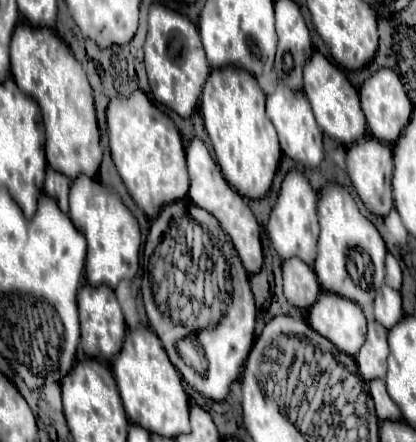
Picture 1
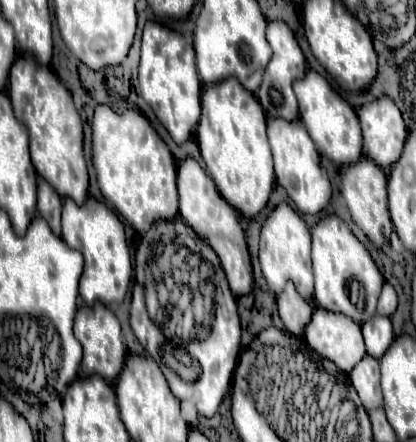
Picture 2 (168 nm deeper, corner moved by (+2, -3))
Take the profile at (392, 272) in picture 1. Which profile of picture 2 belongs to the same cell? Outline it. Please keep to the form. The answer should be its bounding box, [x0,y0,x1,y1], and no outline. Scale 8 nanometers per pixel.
[378,283,398,317]

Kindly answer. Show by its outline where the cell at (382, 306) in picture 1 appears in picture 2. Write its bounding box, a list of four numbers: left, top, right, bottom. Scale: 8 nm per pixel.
[362,315,394,359]

